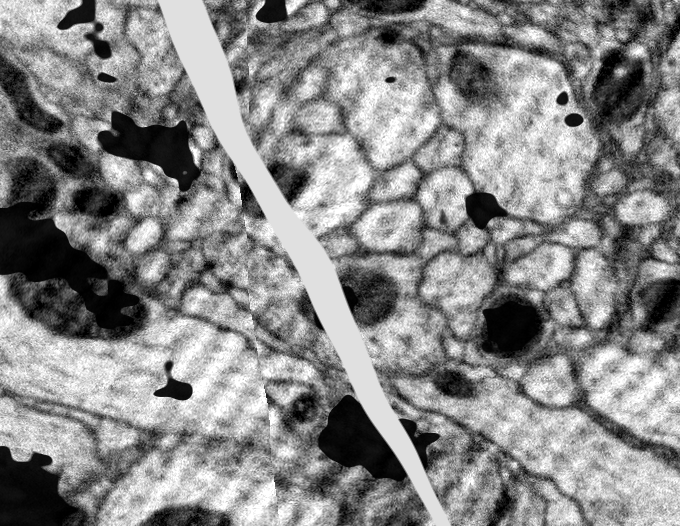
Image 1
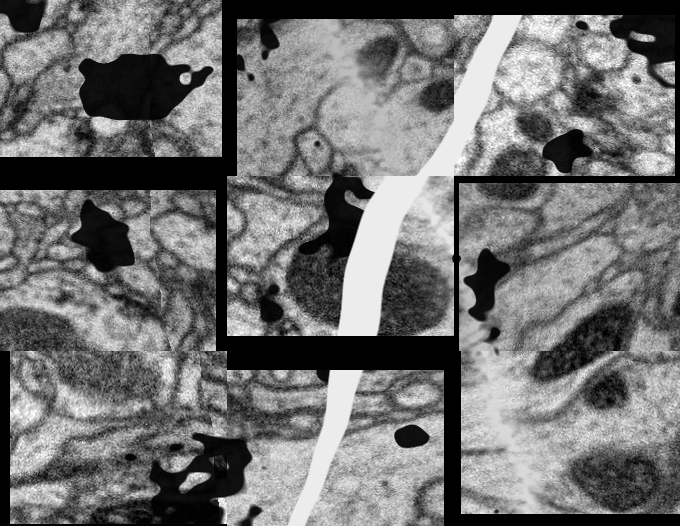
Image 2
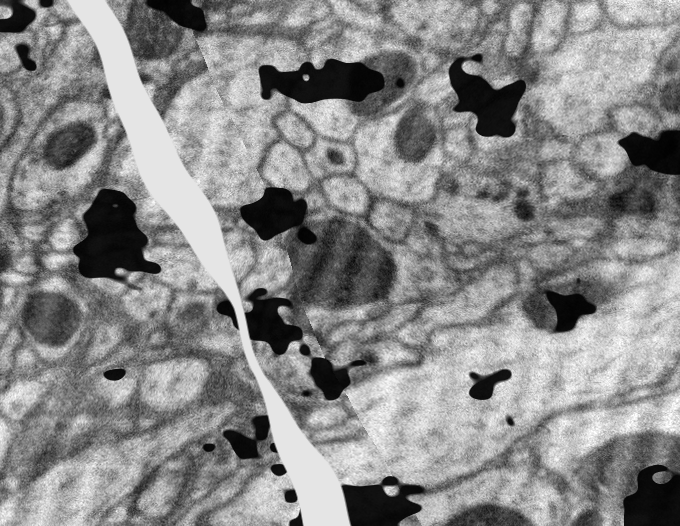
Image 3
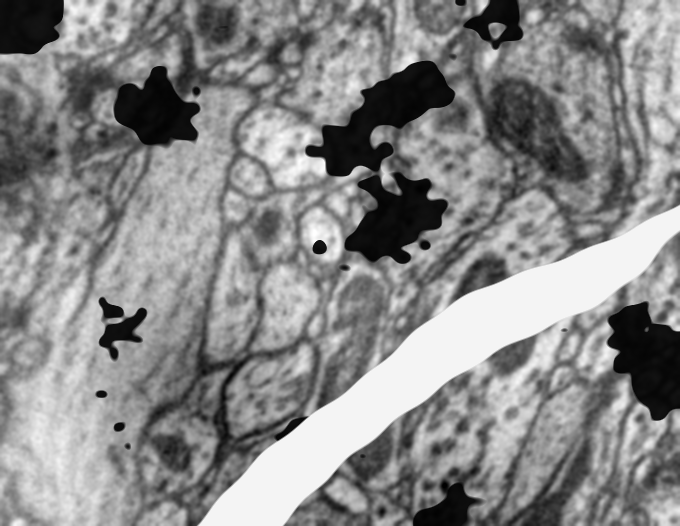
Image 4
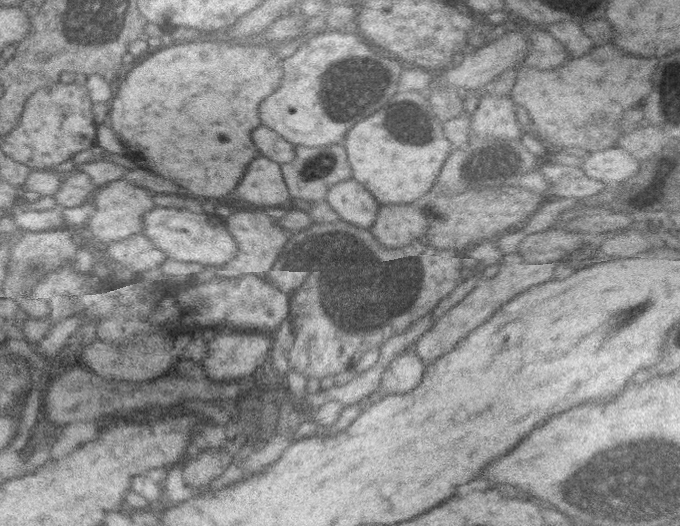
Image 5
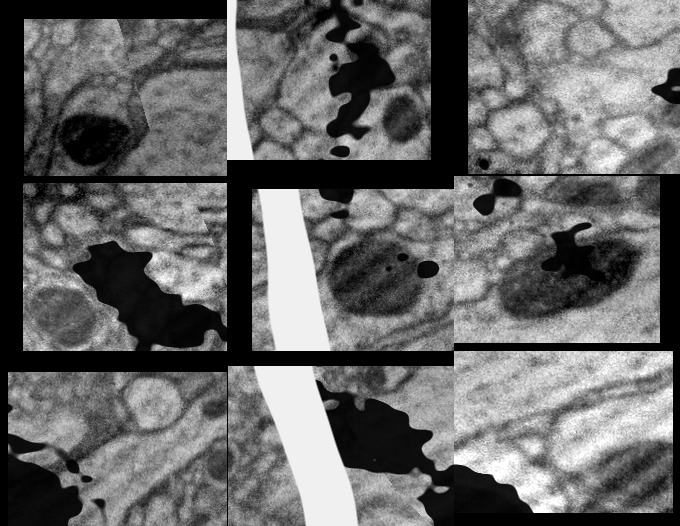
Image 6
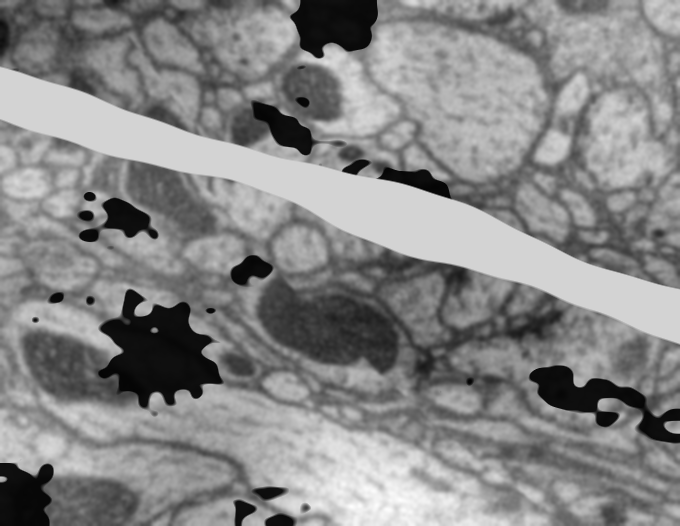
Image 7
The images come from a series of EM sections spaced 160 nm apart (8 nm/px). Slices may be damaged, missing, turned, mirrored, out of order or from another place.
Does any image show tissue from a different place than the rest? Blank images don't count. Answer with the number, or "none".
4

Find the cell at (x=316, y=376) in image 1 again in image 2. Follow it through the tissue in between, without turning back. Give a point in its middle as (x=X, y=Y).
(x=546, y=290)

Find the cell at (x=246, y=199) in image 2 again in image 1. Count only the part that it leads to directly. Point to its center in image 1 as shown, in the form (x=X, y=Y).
(x=458, y=285)

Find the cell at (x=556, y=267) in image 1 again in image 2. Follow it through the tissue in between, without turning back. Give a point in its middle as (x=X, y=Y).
(x=197, y=245)

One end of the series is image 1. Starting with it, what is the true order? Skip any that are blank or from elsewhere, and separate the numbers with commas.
1, 6, 3, 5, 7, 2

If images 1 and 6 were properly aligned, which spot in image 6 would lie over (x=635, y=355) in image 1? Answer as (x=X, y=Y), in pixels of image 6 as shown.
(x=79, y=384)

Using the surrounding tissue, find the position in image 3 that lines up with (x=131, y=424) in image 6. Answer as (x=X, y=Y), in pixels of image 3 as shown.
(x=124, y=418)

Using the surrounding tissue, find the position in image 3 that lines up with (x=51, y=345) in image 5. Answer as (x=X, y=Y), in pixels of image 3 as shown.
(x=30, y=397)

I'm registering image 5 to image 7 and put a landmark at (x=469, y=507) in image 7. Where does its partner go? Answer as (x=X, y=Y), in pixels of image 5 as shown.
(x=203, y=516)

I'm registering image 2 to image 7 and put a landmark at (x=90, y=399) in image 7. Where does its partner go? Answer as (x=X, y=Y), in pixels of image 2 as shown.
(x=585, y=352)

